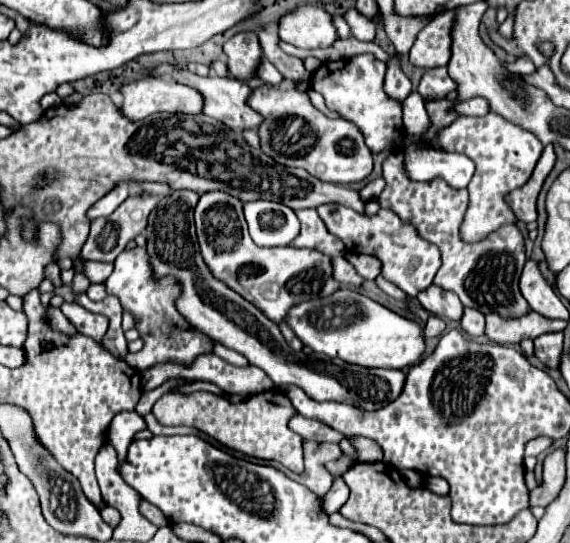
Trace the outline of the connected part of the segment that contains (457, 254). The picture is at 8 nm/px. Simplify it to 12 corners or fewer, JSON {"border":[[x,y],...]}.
{"border":[[403,154],[383,164],[379,196],[441,250],[435,284],[463,306],[529,314],[515,224],[463,244],[467,190],[413,182]]}

